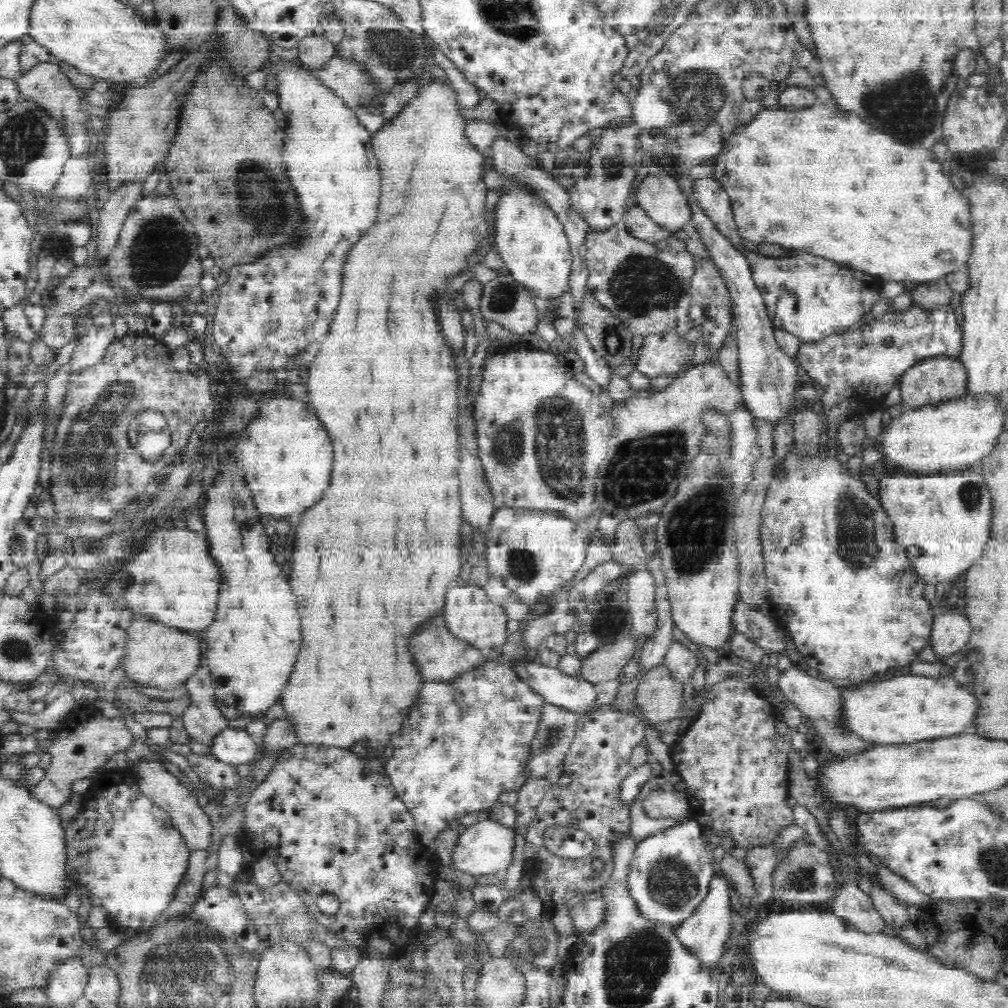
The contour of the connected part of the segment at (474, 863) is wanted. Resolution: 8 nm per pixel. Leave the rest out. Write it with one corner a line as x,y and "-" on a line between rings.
489,818
482,820
482,822
477,821
475,824
461,829
461,835
453,856
454,866
462,872
468,872
473,876
478,876
478,874
503,876
504,872
512,866
514,848
516,848
516,832
514,828
504,826

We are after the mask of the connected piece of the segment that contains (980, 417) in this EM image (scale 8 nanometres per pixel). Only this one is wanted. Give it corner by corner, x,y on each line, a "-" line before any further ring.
967,391
964,395
957,397
956,399
947,399
946,401
938,404
930,404
925,407
917,409
906,409
903,415
892,421
886,421
884,425
885,431
881,434
879,440
883,444
883,450
887,452
887,463
897,465
903,469
903,472
915,471
916,473
930,473
930,472
950,472
950,470
960,470
962,468
978,467
979,461
988,456
993,448
997,445
998,437
1005,427
1005,418
1007,415
1007,399
1006,392
969,392

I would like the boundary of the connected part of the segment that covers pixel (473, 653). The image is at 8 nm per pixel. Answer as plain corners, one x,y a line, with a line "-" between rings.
434,618
426,628
422,628
422,632
412,640
410,646
418,660
417,664
421,668
424,680
428,681
449,681
480,667
481,664
488,662
481,649
463,638
458,638
448,628
445,618

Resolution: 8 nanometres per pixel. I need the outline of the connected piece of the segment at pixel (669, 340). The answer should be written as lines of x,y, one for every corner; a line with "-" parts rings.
652,332
643,338
636,352
633,370
644,376
680,376
690,369
695,343
687,342
680,332

